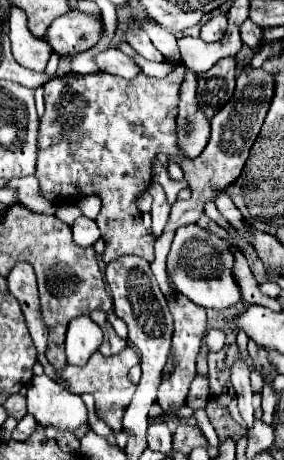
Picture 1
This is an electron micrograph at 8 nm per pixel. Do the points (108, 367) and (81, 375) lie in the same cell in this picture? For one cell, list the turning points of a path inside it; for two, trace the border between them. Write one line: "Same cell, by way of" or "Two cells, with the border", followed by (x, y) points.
Same cell, by way of (95, 367)

